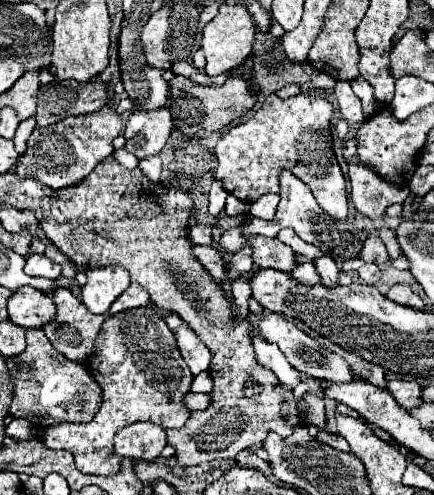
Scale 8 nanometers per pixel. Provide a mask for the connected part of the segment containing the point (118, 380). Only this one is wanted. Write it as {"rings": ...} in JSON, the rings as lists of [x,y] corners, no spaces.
{"rings":[[[150,306],[134,308],[130,318],[124,312],[116,314],[116,316],[108,318],[104,322],[102,330],[98,332],[98,338],[96,338],[98,342],[94,342],[94,352],[88,356],[88,362],[86,362],[90,374],[94,374],[94,380],[102,388],[102,406],[96,412],[96,416],[92,418],[92,422],[88,422],[88,424],[62,422],[62,424],[42,428],[38,432],[38,438],[46,448],[70,450],[74,454],[76,468],[84,474],[96,474],[96,476],[118,474],[120,458],[110,458],[108,454],[112,452],[112,446],[114,446],[112,438],[120,428],[140,422],[140,420],[158,424],[162,428],[180,428],[186,422],[186,418],[190,418],[190,410],[184,404],[184,396],[190,392],[194,376],[192,376],[190,368],[186,366],[184,358],[180,356],[180,350],[176,346],[176,336],[166,326],[164,318],[160,318],[158,314],[148,314],[146,310],[154,310],[154,308],[150,308]]]}

